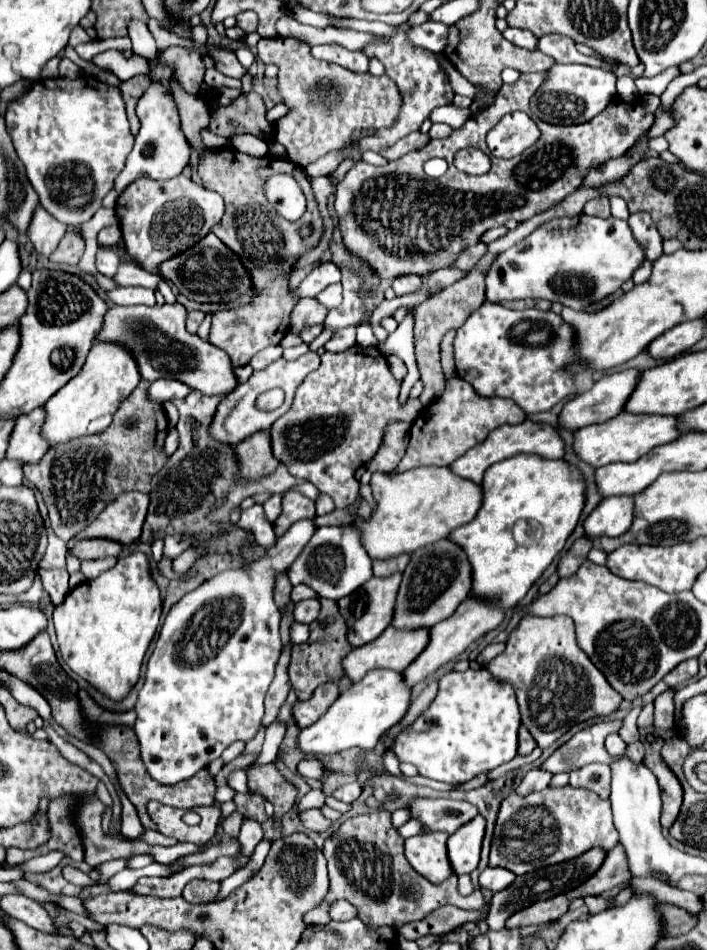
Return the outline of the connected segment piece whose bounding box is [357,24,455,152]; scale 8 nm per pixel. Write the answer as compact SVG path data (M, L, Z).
M401 24L401 26L397 26L395 34L391 34L391 36L375 36L367 46L361 48L361 52L365 52L365 56L377 58L379 62L383 62L385 74L391 76L391 80L395 80L395 84L399 86L399 92L403 96L403 112L399 114L399 120L397 120L395 128L379 130L375 136L363 138L359 142L359 146L357 146L361 152L365 152L365 150L381 152L383 148L395 144L399 138L403 138L403 136L419 130L421 124L423 124L423 120L427 120L429 114L435 108L453 102L455 92L451 90L447 72L439 66L439 60L437 60L437 56L433 52L429 52L429 50L425 50L421 46L415 46L407 38L409 28L411 28L409 24Z

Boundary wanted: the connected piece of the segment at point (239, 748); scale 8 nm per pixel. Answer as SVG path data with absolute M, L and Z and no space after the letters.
M237 740L237 742L233 742L231 746L227 746L227 748L225 748L225 752L222 753L221 758L223 758L225 762L231 762L233 758L237 758L243 750L245 750L245 742Z

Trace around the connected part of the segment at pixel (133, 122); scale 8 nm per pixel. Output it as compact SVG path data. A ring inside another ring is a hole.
M129 79L128 81L123 81L123 84L119 86L121 92L123 92L123 98L125 98L127 117L134 136L137 135L140 128L140 122L135 111L137 101L147 90L147 87L148 85L142 85L142 79Z

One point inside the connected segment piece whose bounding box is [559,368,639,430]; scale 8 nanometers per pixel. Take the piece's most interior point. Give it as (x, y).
(605, 400)

